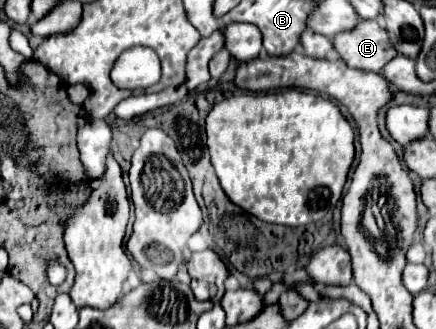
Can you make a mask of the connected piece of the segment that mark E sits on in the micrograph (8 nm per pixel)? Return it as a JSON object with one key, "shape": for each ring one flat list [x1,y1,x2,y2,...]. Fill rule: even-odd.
{"shape":[[367,19,359,21,355,31,339,33,333,39,333,45,347,65,375,73,379,73,397,55,381,23]]}

